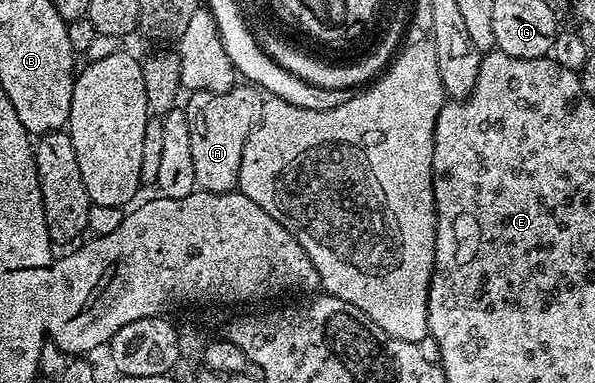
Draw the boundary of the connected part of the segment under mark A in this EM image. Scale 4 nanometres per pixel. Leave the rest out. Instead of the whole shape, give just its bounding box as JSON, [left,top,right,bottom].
[185,84,264,194]

